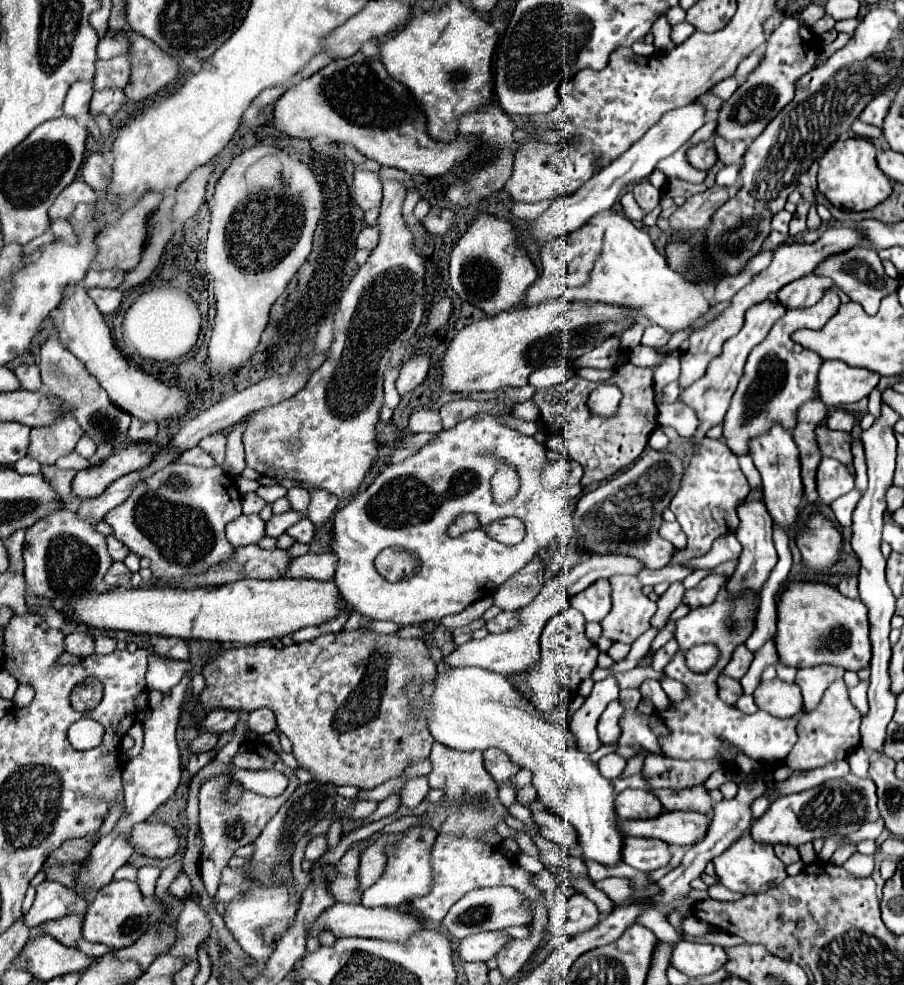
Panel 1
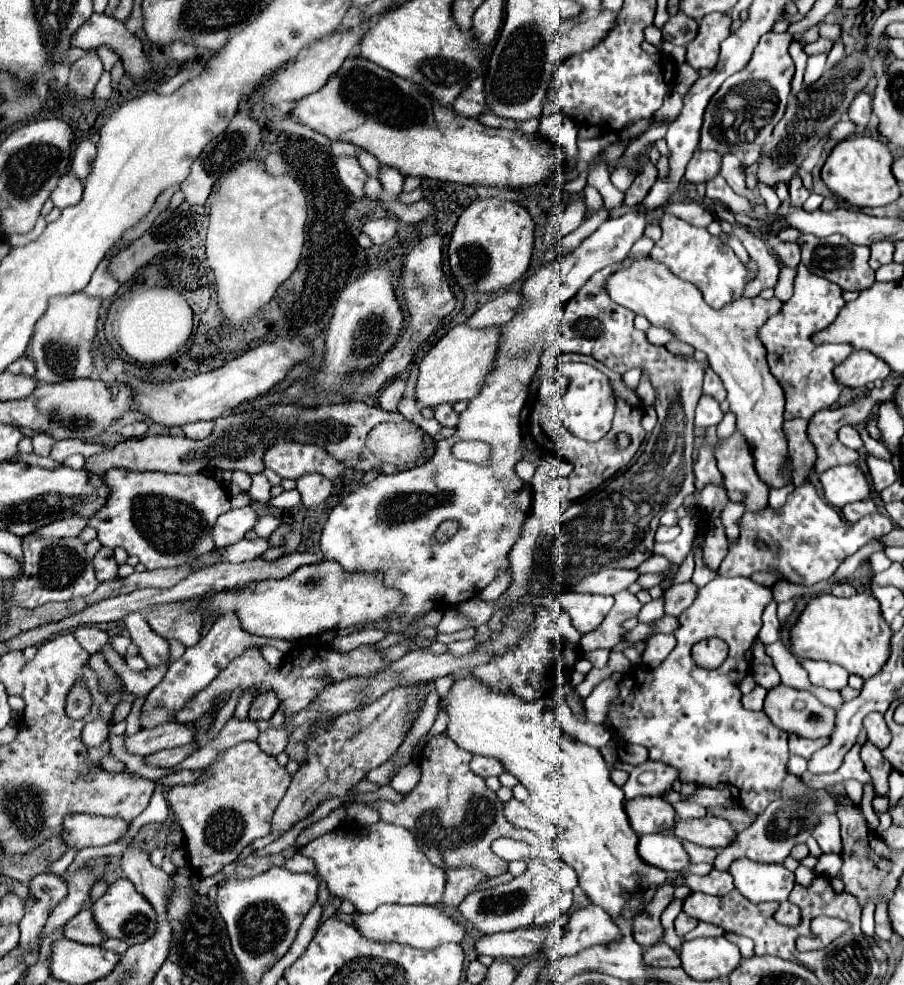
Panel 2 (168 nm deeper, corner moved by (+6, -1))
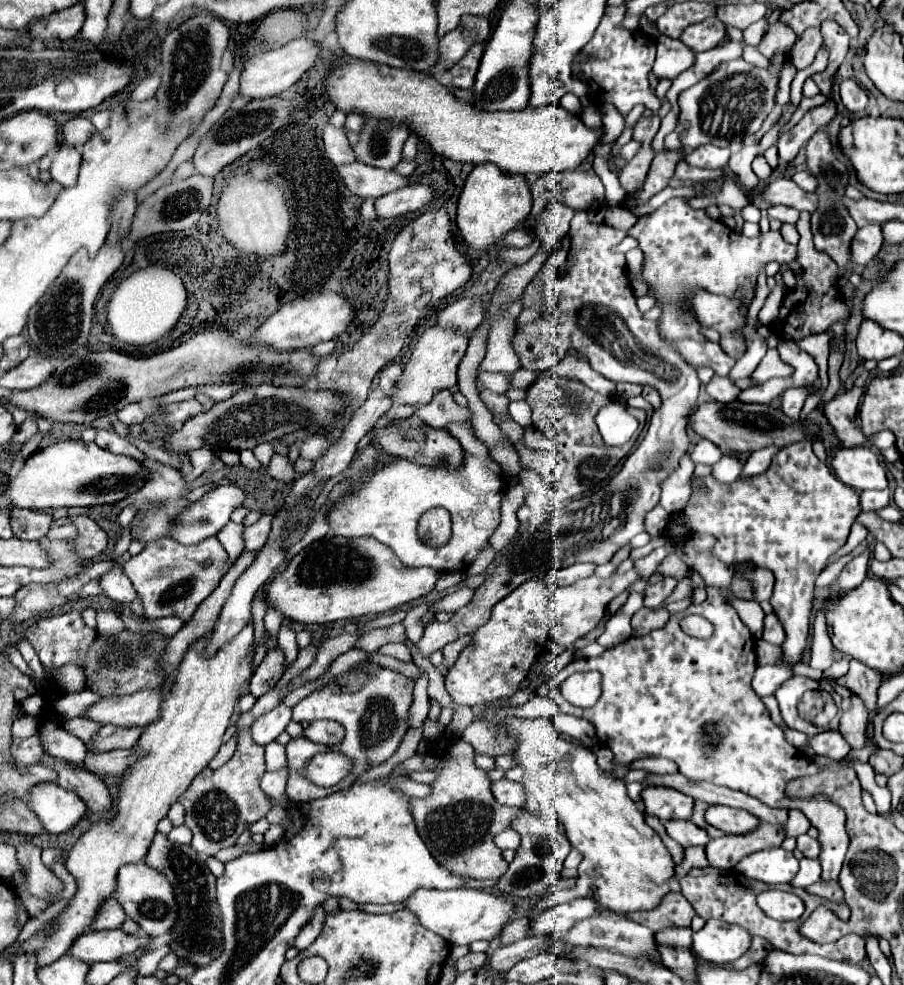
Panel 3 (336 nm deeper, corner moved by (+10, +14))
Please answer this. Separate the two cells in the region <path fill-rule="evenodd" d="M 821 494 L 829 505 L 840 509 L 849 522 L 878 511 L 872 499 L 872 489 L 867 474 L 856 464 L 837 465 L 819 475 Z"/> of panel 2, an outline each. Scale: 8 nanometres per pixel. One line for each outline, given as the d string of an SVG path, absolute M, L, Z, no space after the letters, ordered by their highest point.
M856 464L827 468L819 475L819 481L824 500L835 508L872 499L869 477Z
M873 499L860 502L850 502L840 508L841 515L849 522L857 522L863 516L866 516L866 514L875 513L875 511L878 511L878 509Z

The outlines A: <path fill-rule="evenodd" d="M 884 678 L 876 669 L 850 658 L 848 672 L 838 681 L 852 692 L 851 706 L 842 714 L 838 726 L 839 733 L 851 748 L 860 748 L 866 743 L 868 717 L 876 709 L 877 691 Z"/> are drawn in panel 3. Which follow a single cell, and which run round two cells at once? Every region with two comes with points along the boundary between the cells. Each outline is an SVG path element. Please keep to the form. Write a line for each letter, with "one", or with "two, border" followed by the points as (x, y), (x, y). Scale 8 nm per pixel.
A: two, border (852, 694), (855, 693), (870, 711)

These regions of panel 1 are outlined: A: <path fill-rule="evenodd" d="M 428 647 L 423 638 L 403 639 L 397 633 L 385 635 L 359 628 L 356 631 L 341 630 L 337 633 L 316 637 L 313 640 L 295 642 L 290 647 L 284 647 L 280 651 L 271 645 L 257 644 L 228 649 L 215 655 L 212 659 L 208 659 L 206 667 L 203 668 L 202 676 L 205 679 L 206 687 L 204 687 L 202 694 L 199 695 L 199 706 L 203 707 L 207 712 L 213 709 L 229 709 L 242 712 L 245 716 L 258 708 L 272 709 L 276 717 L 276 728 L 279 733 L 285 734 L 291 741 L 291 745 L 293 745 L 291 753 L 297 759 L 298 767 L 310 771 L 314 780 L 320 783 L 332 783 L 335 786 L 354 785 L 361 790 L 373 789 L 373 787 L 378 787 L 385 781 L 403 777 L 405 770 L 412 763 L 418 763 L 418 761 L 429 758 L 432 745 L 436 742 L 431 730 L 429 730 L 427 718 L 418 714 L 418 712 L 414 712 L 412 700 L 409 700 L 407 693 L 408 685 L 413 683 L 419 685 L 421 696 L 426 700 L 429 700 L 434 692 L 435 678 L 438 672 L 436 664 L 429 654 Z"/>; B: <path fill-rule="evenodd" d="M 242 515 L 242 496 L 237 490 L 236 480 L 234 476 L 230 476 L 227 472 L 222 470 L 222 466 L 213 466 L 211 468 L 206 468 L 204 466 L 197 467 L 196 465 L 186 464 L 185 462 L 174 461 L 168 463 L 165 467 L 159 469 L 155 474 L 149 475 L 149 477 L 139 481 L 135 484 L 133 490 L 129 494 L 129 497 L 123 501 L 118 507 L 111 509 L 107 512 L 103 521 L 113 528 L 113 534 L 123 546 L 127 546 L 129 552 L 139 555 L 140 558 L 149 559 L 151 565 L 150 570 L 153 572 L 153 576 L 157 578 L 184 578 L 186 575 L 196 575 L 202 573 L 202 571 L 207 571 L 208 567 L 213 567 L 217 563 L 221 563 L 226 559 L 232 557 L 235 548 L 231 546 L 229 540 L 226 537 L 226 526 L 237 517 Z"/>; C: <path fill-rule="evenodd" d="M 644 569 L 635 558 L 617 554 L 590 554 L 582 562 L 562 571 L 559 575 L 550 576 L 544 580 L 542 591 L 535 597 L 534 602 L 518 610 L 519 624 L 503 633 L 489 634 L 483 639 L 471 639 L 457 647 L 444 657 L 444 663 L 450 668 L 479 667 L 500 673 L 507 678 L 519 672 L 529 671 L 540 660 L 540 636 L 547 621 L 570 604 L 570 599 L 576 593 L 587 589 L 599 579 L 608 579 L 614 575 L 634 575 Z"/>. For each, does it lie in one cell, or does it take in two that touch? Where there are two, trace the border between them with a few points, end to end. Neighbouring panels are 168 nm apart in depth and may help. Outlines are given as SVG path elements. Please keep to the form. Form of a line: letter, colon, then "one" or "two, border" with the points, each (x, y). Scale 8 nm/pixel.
A: one
B: one
C: one

